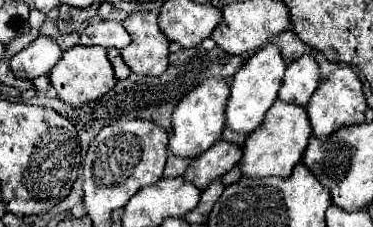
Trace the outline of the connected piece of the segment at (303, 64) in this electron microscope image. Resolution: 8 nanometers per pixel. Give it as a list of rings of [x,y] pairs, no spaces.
[[[306,54],[306,56],[288,64],[278,98],[288,104],[306,106],[312,92],[318,88],[318,84],[320,84],[318,64],[312,56]]]

